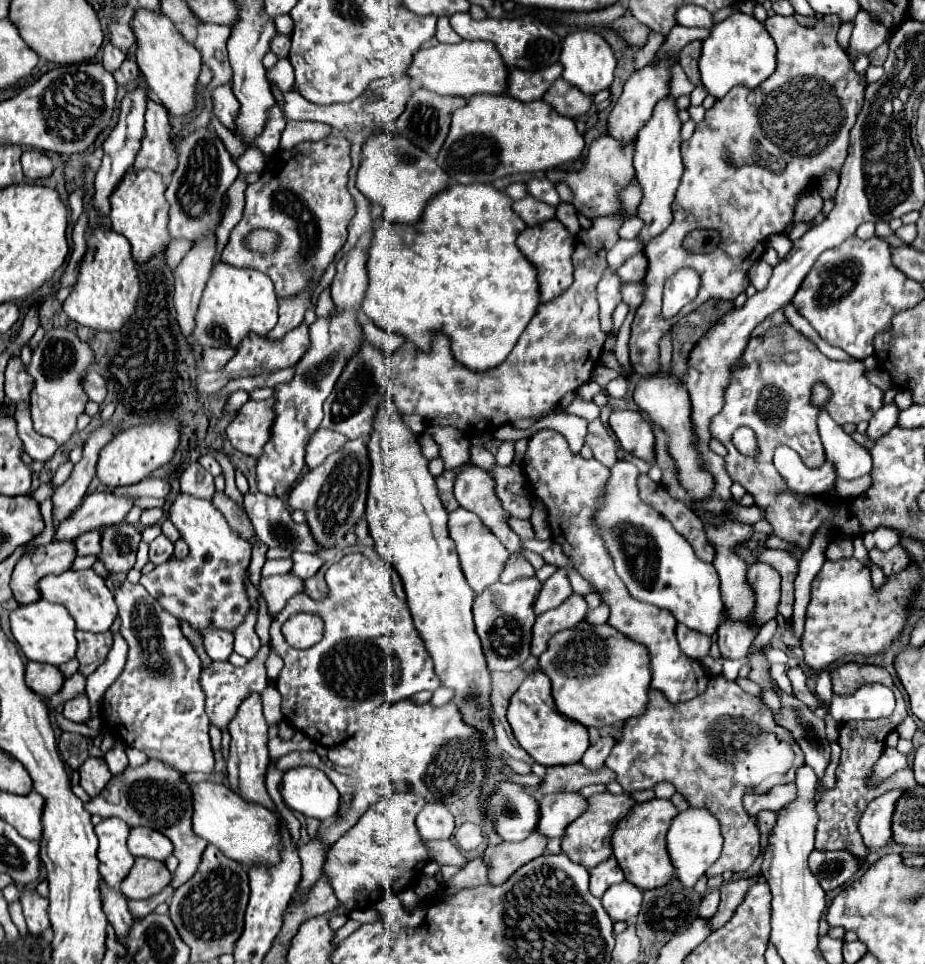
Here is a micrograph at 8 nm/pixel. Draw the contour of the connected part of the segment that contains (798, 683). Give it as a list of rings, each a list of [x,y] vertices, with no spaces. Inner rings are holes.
[[[791,667],[791,669],[787,671],[787,677],[789,677],[791,685],[793,685],[793,693],[795,693],[795,697],[801,699],[805,705],[809,705],[813,711],[819,709],[819,701],[817,701],[817,697],[807,689],[807,677],[805,677],[805,673],[803,673],[799,667]]]

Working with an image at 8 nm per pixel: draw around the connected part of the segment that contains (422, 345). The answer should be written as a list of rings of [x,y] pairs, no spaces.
[[[471,183],[471,185],[451,185],[449,189],[441,191],[437,197],[433,197],[429,201],[429,205],[425,207],[425,213],[421,217],[421,221],[417,225],[413,225],[413,229],[417,229],[419,233],[409,233],[409,225],[397,225],[397,223],[387,223],[383,221],[381,225],[375,227],[375,235],[369,243],[369,259],[367,259],[367,273],[369,273],[369,287],[367,287],[367,295],[363,299],[363,313],[379,327],[383,327],[389,333],[397,333],[403,335],[405,339],[413,341],[421,351],[429,351],[431,349],[431,333],[439,331],[445,337],[449,337],[451,341],[451,353],[453,357],[465,365],[471,371],[487,371],[493,369],[495,365],[501,365],[507,355],[511,353],[511,349],[515,347],[519,335],[523,333],[523,329],[529,325],[533,313],[537,313],[539,307],[539,281],[537,281],[537,269],[533,267],[533,263],[527,261],[527,257],[519,251],[519,247],[515,245],[517,235],[525,229],[527,225],[515,215],[515,211],[511,209],[511,199],[501,193],[499,189],[491,187],[491,185],[483,185],[483,183]]]

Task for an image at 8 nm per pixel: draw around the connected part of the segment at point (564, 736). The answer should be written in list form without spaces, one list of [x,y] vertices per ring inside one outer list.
[[[533,671],[523,681],[523,685],[517,689],[517,693],[511,697],[511,703],[507,709],[507,721],[513,729],[513,735],[519,741],[519,745],[533,757],[533,761],[537,761],[545,767],[579,763],[583,753],[589,747],[587,729],[583,725],[579,725],[577,721],[563,717],[555,709],[555,701],[551,697],[551,681],[541,671]]]

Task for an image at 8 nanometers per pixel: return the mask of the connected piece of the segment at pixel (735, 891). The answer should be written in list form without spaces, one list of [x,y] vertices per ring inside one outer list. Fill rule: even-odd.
[[[755,877],[753,879],[731,881],[731,883],[725,883],[721,887],[721,903],[719,903],[719,909],[717,909],[717,913],[711,919],[707,919],[707,925],[709,925],[711,931],[723,927],[727,923],[727,919],[731,919],[731,915],[737,909],[737,905],[743,901],[749,885],[753,885],[753,883],[757,883]]]

